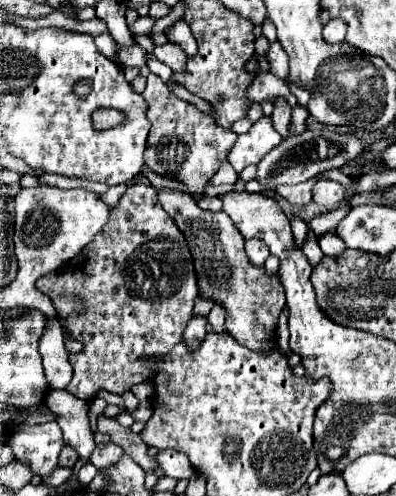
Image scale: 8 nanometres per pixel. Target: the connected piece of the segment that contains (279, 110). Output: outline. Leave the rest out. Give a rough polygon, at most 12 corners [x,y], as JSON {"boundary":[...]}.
{"boundary":[[277,99],[271,119],[283,139],[291,135],[291,107]]}

